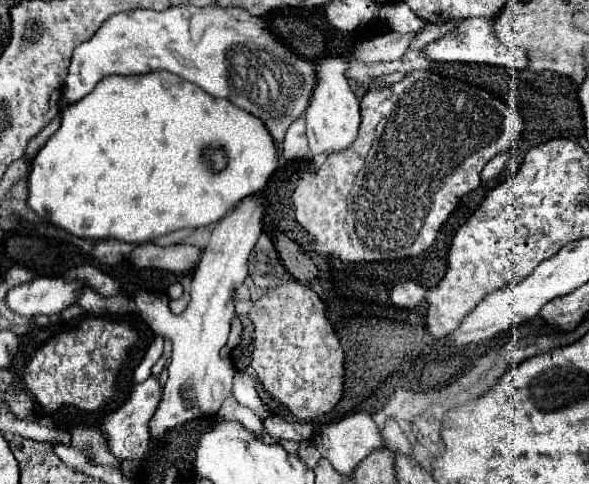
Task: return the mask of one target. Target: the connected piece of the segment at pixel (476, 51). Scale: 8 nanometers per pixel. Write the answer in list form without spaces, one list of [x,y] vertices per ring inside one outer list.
[[[471,17],[461,21],[461,25],[449,33],[447,37],[431,43],[425,47],[425,55],[433,61],[449,61],[449,63],[485,63],[485,65],[501,65],[509,69],[522,71],[529,65],[529,51],[523,51],[523,47],[505,47],[495,35],[489,19]]]

